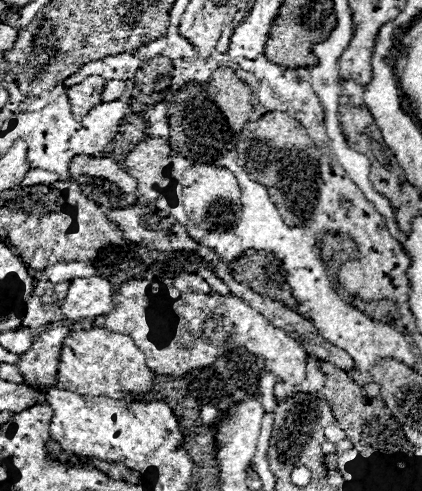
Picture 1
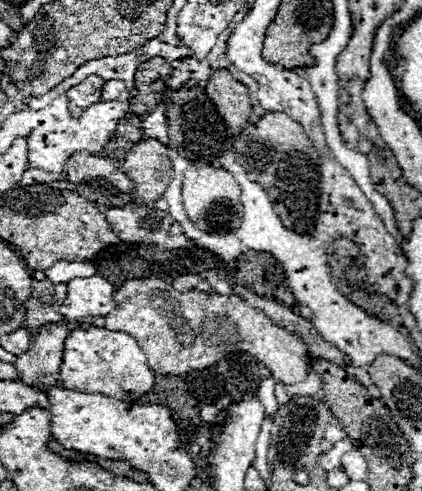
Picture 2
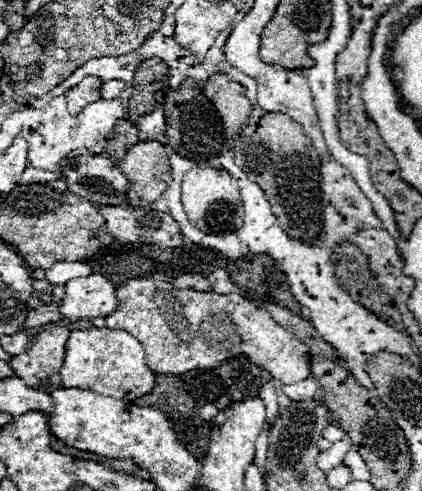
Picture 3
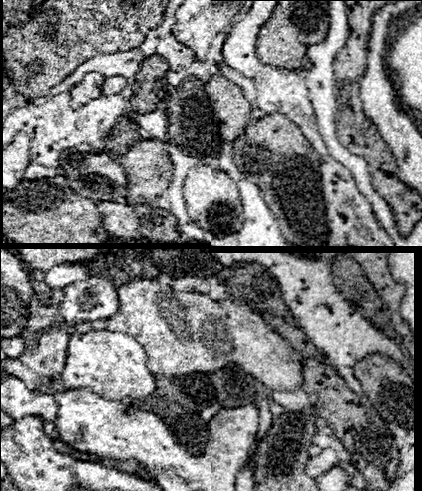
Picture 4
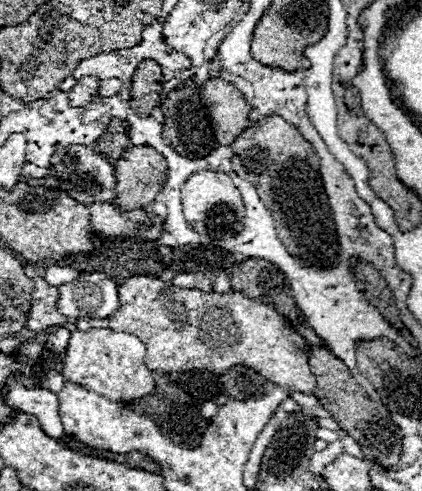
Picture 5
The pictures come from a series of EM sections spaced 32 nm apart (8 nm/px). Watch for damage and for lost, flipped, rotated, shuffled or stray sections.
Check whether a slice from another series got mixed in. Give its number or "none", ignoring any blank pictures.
none

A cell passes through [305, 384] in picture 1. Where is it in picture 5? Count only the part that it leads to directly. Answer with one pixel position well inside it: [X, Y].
[209, 479]

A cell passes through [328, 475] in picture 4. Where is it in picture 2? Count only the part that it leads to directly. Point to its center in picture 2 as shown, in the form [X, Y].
[337, 479]

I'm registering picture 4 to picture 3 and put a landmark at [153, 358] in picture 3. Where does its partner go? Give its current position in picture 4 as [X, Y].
[153, 361]

